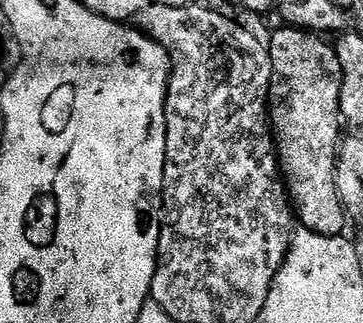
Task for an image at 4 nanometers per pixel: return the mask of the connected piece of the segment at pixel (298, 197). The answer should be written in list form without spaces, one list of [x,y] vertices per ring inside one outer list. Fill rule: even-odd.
[[[281,28],[285,30],[277,30],[273,34],[273,39],[268,39],[269,59],[273,65],[273,81],[269,83],[269,100],[267,103],[267,117],[271,123],[271,135],[275,143],[275,153],[279,163],[279,174],[285,183],[286,191],[289,195],[291,209],[295,215],[296,221],[302,227],[316,234],[322,234],[328,238],[338,237],[342,233],[341,230],[347,225],[347,217],[344,208],[341,206],[339,192],[336,191],[336,160],[339,145],[339,139],[342,137],[341,126],[343,127],[343,119],[341,109],[339,108],[339,92],[341,91],[341,69],[339,68],[339,60],[337,59],[336,49],[332,45],[325,43],[326,39],[316,32],[308,30],[298,30],[296,28]]]

